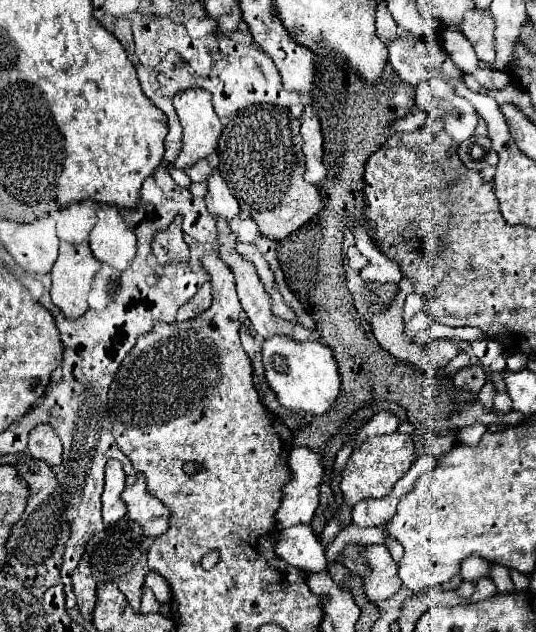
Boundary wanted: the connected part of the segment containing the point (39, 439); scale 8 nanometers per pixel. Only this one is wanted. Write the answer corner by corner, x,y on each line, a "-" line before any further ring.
38,424
28,438
28,454
46,460
50,466
62,462
62,442
50,424

